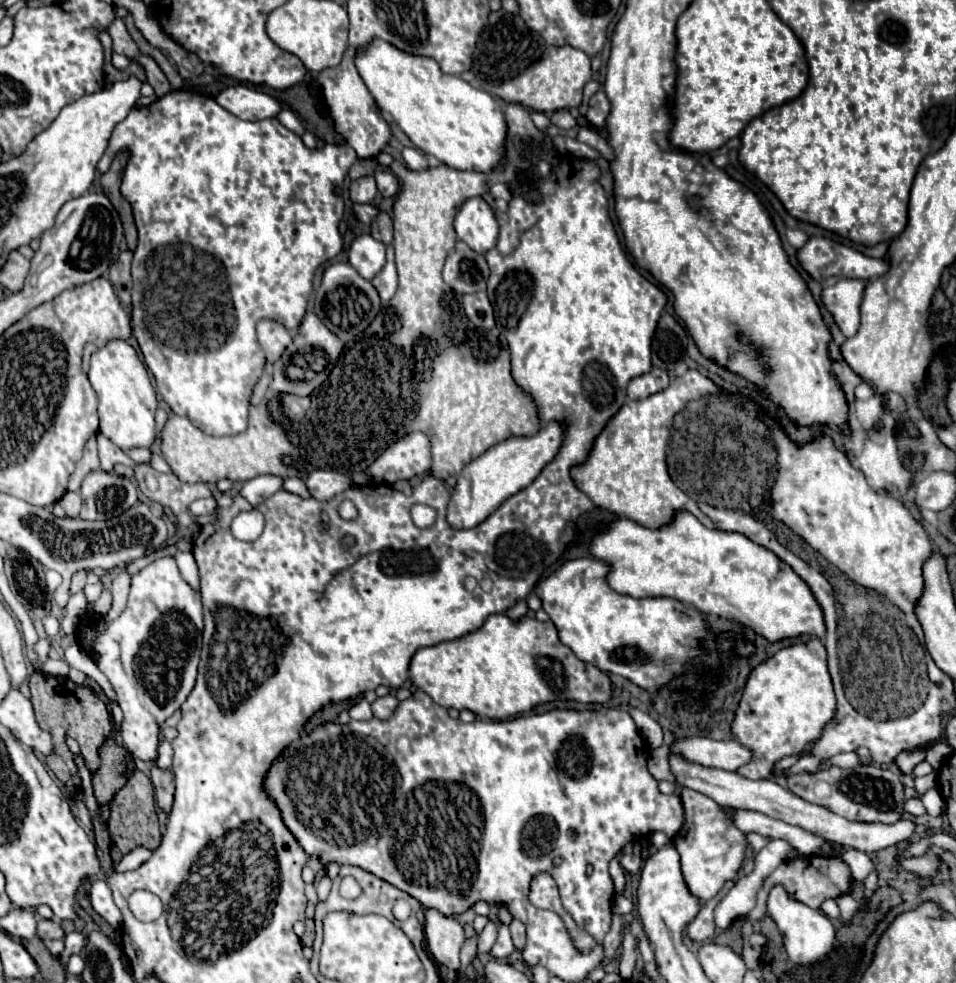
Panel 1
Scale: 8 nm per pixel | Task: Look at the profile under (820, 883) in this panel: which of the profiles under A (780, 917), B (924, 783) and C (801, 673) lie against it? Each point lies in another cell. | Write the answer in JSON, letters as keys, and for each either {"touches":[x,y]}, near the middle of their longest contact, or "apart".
{"A":{"touches":[790,896]},"B":"apart","C":"apart"}

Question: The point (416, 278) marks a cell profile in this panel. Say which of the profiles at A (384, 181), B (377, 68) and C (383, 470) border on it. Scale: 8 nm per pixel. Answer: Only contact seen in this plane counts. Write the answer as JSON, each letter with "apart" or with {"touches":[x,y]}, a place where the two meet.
{"A":{"touches":[398,180]},"B":{"touches":[464,170]},"C":{"touches":[398,439]}}

